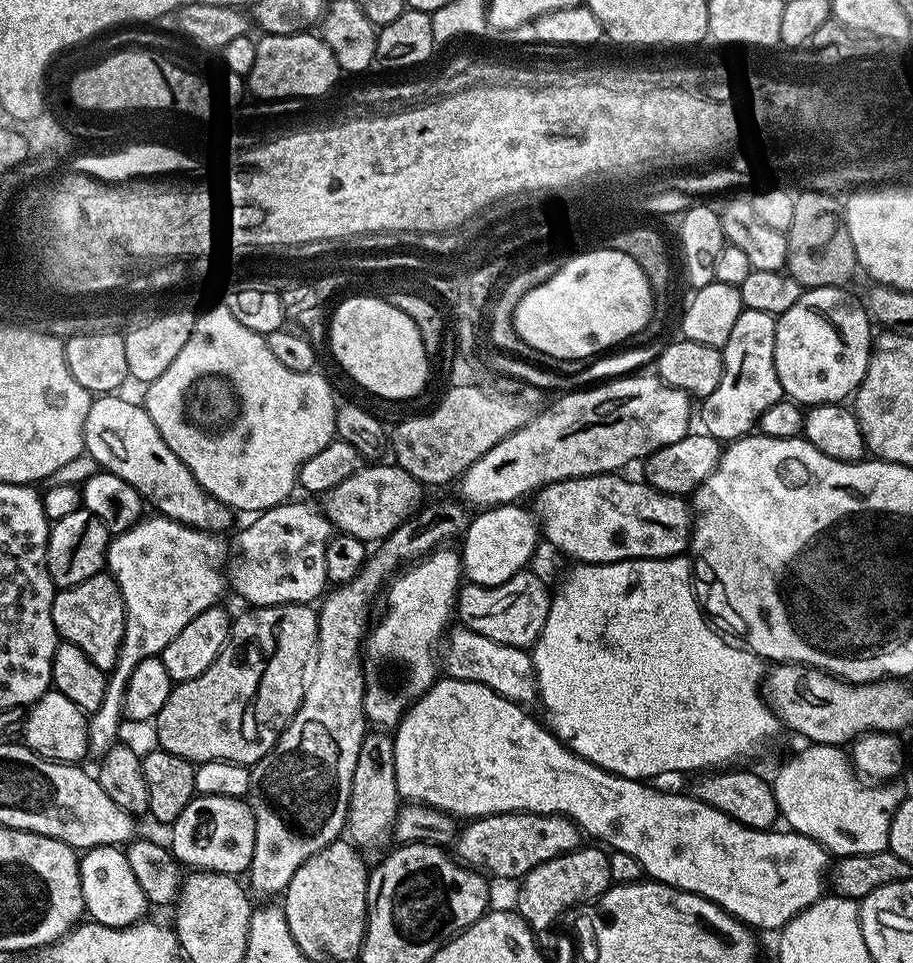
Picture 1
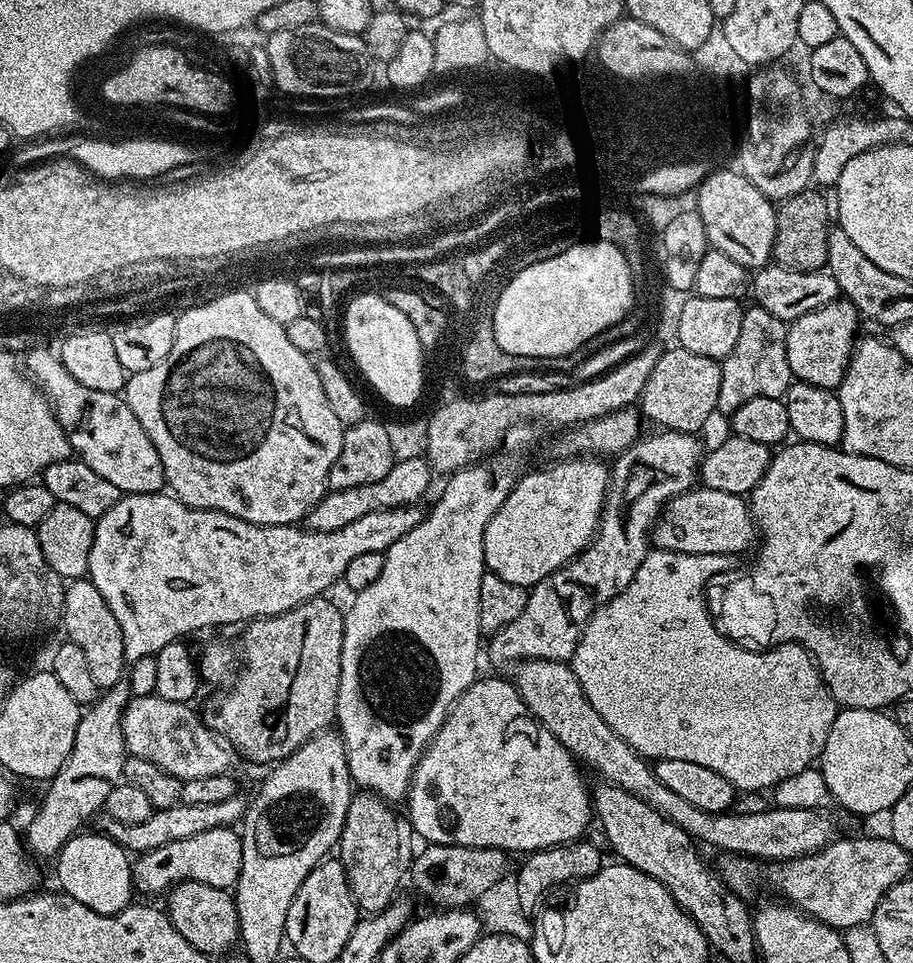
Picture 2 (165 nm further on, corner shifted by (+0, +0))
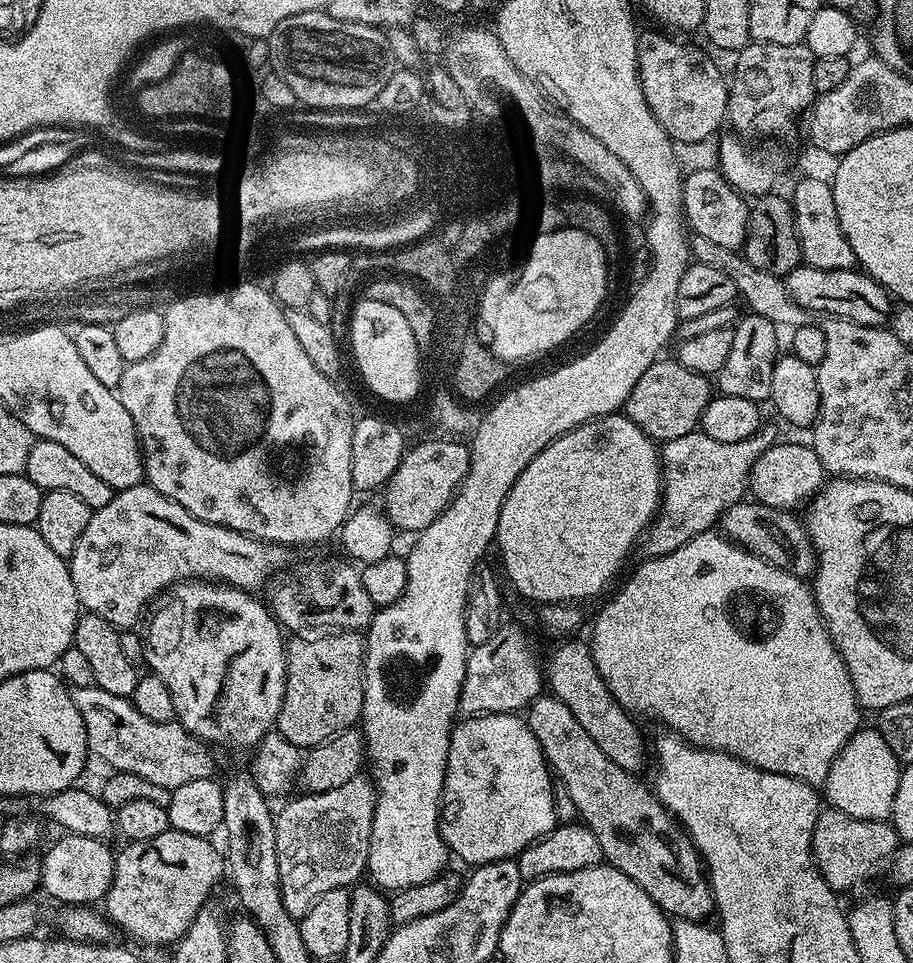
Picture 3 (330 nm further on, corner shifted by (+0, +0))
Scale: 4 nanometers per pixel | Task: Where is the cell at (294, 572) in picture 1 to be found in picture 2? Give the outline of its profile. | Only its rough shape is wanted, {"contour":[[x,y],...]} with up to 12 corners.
{"contour":[[427,459],[397,460],[370,486],[329,491],[308,513],[314,532],[374,510],[419,505]]}

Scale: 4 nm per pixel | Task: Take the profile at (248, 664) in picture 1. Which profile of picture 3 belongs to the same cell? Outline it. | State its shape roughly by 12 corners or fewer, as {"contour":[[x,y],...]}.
{"contour":[[364,641],[287,645],[274,728],[311,750],[360,720]]}

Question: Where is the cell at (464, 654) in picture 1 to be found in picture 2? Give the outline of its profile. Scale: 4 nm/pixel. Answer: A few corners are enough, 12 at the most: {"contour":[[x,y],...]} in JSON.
{"contour":[[563,661],[510,676],[539,722],[601,781],[693,841],[762,862],[832,843],[814,808],[707,812],[673,794],[590,706]]}

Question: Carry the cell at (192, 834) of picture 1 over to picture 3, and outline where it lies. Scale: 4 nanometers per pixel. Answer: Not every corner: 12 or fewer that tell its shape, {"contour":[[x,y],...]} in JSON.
{"contour":[[169,830],[115,853],[107,919],[175,945],[226,860]]}

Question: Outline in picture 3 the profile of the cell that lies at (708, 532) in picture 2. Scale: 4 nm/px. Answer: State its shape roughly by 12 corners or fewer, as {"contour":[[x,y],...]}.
{"contour":[[730,506],[723,535],[801,578],[816,548],[797,513]]}

